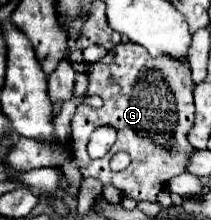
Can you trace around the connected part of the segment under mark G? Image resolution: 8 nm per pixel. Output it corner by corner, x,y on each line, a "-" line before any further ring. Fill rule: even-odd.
121,42
119,46
115,46
113,50
107,52
105,58
101,58
99,62
93,64
85,64
85,76
89,80
89,88
85,98
89,96
101,96
103,106
101,108
93,108
89,104
77,104
77,110
73,114
71,120
71,138
69,138
69,146
71,146
71,154
83,174
83,178
97,178
103,186
115,186
123,196
133,198
133,200
149,200
149,202
157,202
157,194
167,186
167,182
183,172
187,172
187,160
191,158
191,154
195,152
195,148
187,142
187,134
191,130
191,126
195,124
195,106
193,106
193,80
191,80
191,68
187,62
175,62
175,58
151,58
151,54
147,54
147,50
143,50
143,46
135,44
135,42
-
107,76
113,78
115,84
107,84
-
109,124
117,130
117,142
111,146
111,150
101,158
101,160
91,160
87,154
87,142
91,132
97,126
-
125,150
131,156
131,164
127,170
123,172
113,172
109,168
109,158
119,152

